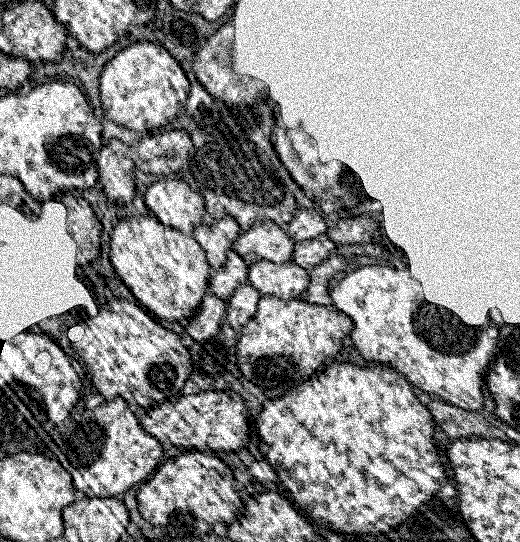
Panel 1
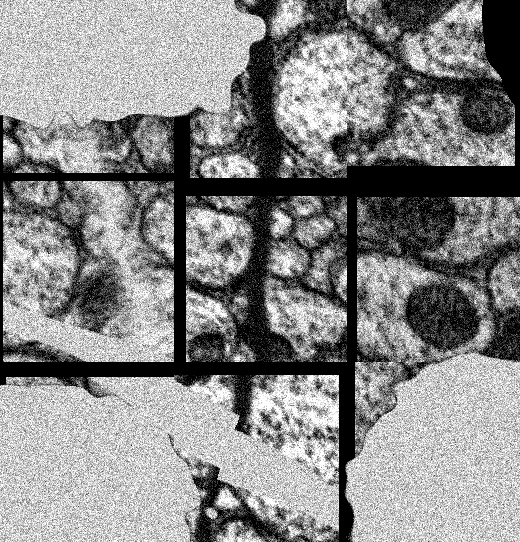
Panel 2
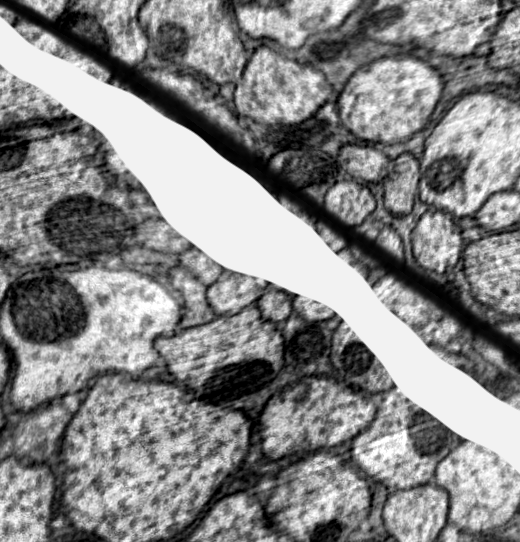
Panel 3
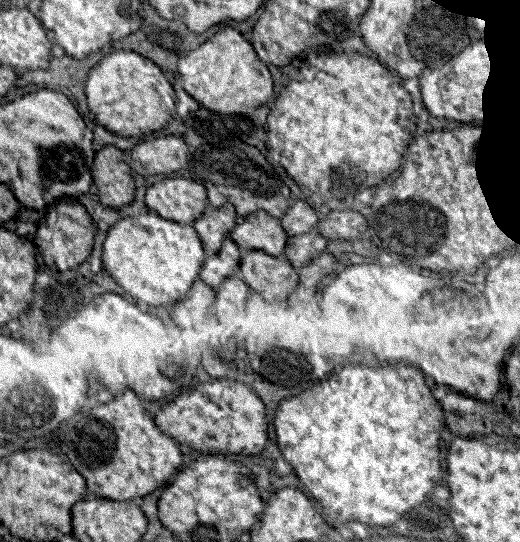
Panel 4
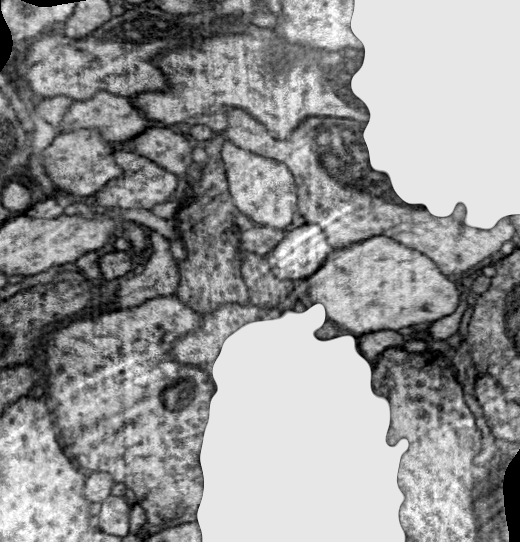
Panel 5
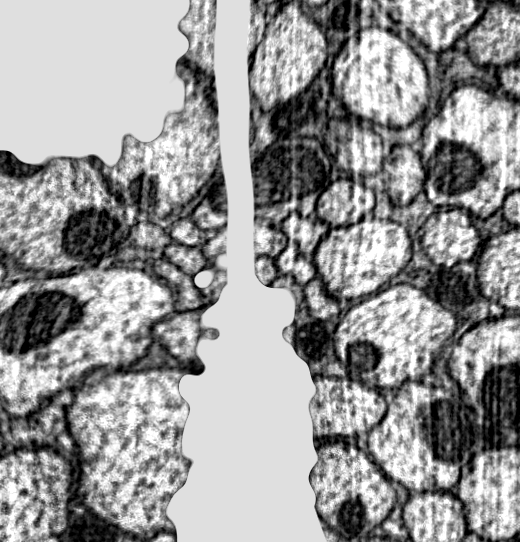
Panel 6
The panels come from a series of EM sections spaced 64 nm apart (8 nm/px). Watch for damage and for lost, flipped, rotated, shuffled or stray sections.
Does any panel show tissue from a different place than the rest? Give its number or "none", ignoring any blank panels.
5

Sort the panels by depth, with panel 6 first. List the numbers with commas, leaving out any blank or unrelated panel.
6, 2, 1, 4, 3

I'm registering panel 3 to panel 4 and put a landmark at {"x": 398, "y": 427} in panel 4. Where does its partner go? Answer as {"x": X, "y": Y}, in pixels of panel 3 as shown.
{"x": 113, "y": 445}

